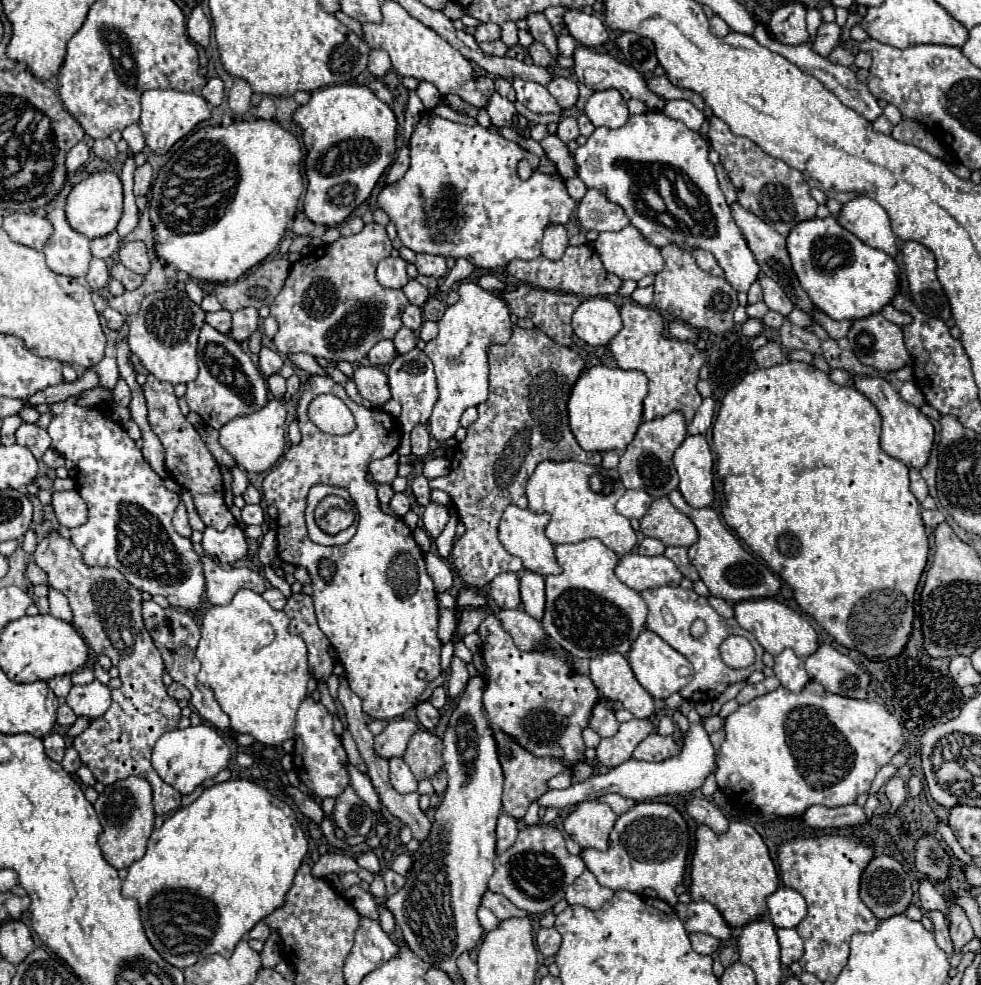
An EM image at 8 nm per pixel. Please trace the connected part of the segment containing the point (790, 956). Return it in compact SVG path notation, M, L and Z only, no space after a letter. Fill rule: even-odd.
M777 929L779 945L781 945L781 963L791 965L803 955L803 939L795 929Z

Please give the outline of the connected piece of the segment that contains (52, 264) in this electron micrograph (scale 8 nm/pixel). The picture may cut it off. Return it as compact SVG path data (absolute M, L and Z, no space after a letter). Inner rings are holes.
M61 197L57 205L47 213L47 219L53 225L53 235L43 247L43 253L47 257L47 267L55 273L67 275L67 277L85 277L91 261L89 251L89 239L81 233L77 233L67 217L65 217L65 199Z

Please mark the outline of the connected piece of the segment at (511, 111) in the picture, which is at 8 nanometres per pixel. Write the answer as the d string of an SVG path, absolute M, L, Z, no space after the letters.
M495 93L495 95L491 95L491 99L487 103L487 113L489 113L493 125L511 127L513 117L515 117L515 105L511 101L507 101L505 97L501 97L499 93Z

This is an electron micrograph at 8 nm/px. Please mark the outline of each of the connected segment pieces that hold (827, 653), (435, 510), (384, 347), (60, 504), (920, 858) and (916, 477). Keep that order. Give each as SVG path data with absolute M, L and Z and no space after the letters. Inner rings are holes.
M821 645L811 657L807 657L805 669L809 677L821 683L829 693L851 699L867 699L871 681L869 673L831 645Z
M431 501L427 507L425 507L425 515L423 515L423 525L425 525L425 531L435 539L443 527L447 525L449 521L449 507L447 505L437 505L435 501Z
M389 339L379 341L369 351L367 357L369 357L369 361L371 361L373 367L387 367L393 361L393 357L395 357L395 345L393 345L393 341L389 341Z
M75 489L53 493L53 509L55 509L59 523L69 529L83 525L89 519L87 505Z
M921 837L917 841L915 865L931 881L945 881L949 875L949 855L933 837Z
M911 469L909 477L911 477L911 493L915 495L915 499L919 503L923 503L925 497L927 497L927 483L923 481L923 477L921 477L921 473L917 469Z

